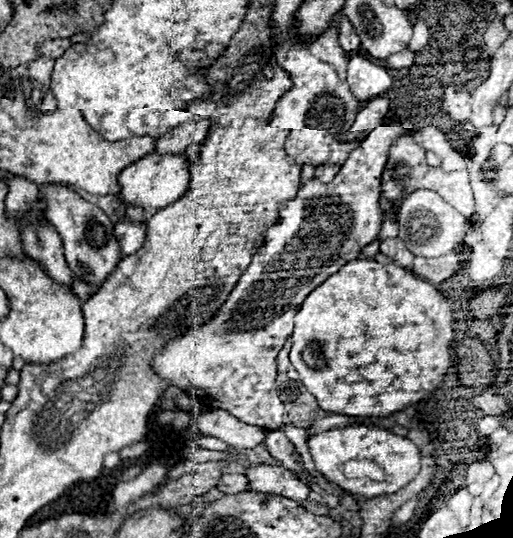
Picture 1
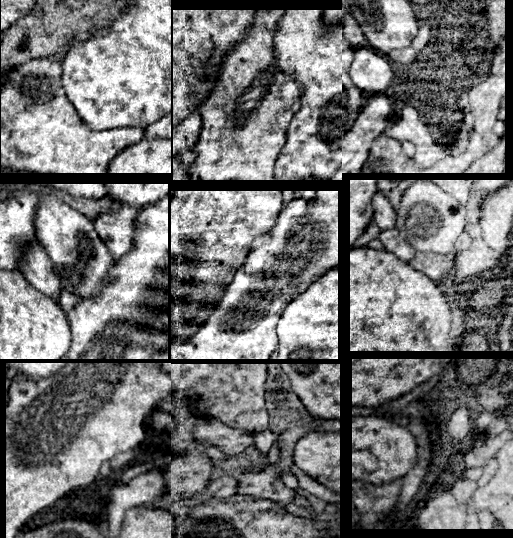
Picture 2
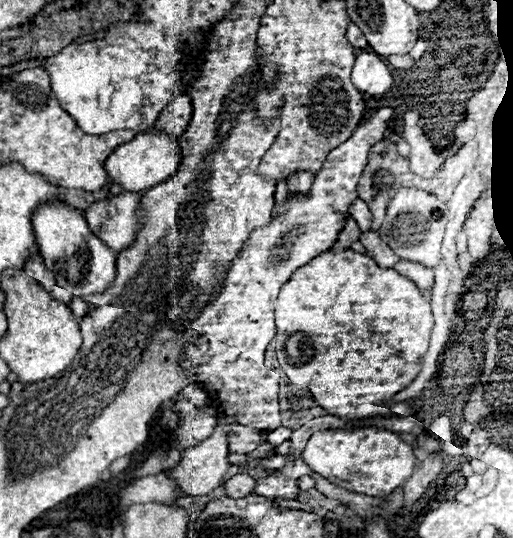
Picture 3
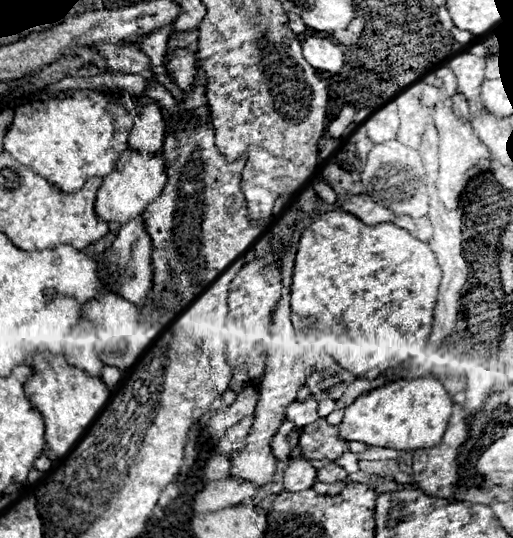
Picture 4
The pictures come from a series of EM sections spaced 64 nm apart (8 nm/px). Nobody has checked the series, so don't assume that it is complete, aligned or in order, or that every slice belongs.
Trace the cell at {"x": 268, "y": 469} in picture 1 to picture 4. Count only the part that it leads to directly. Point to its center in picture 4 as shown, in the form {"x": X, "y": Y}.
{"x": 332, "y": 474}

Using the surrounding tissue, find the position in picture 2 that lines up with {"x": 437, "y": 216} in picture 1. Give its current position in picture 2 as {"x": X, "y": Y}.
{"x": 434, "y": 207}

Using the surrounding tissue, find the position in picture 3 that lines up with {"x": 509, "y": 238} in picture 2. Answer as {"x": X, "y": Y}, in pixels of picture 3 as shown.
{"x": 492, "y": 243}

